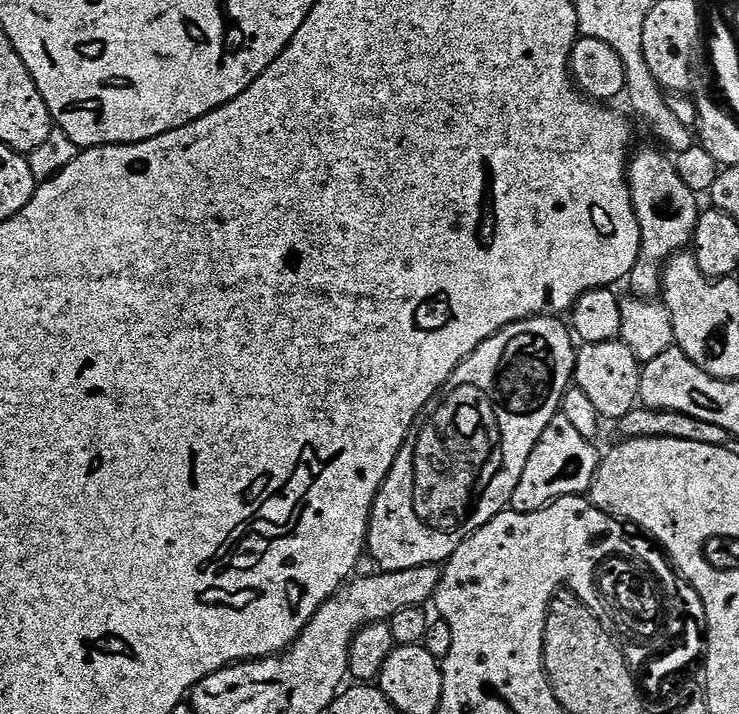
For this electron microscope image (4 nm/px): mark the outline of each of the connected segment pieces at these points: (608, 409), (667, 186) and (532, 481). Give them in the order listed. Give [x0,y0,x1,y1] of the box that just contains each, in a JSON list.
[[574,340,641,422],[628,148,702,298],[511,414,602,512]]

